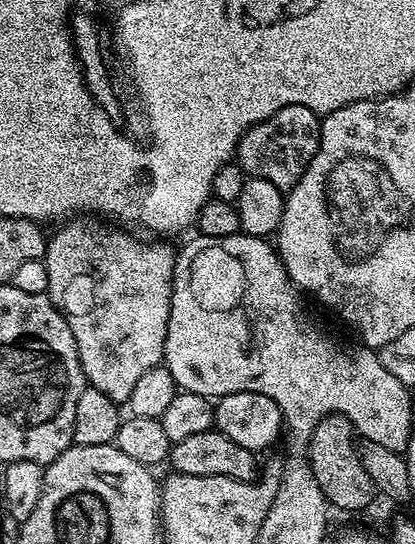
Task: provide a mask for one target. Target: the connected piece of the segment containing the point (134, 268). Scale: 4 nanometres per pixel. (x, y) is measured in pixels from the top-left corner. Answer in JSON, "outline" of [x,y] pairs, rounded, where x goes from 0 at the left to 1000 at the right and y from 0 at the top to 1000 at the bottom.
{"outline":[[[178,399],[152,408],[149,417],[128,434],[118,434],[106,485],[111,483],[111,528],[130,563],[149,574],[164,590],[164,605],[173,605],[173,619],[183,619],[183,642],[193,656],[193,671],[200,686],[207,688],[207,702],[219,711],[241,715],[241,722],[260,722],[270,737],[287,744],[301,743],[313,732],[318,715],[328,708],[328,699],[342,688],[357,686],[357,678],[383,673],[393,665],[395,627],[405,619],[405,575],[410,574],[410,555],[414,553],[414,524],[419,522],[419,478],[424,474],[422,456],[410,456],[400,443],[371,443],[381,447],[349,447],[342,439],[330,439],[323,432],[311,432],[311,423],[284,421],[265,432],[265,425],[234,401],[227,399]]]}

